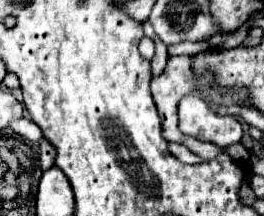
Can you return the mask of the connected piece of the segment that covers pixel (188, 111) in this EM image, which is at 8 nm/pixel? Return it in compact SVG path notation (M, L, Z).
M183 96L179 102L179 130L197 140L207 140L217 146L231 146L241 140L243 126L235 116L221 116L211 106L195 96Z

